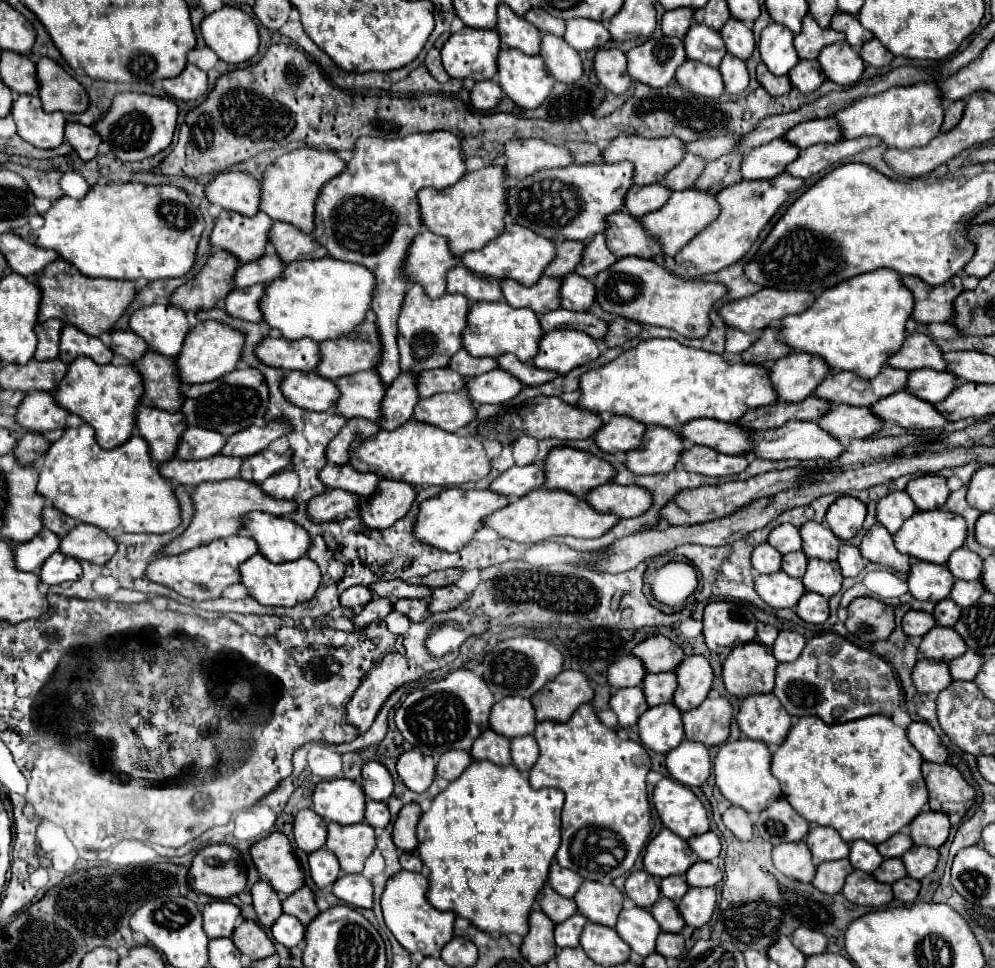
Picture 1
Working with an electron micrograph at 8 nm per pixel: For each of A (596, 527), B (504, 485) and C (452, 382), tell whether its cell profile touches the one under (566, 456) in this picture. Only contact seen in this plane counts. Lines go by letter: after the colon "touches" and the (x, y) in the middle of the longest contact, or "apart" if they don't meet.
A: touches (566, 491)
B: touches (544, 475)
C: apart

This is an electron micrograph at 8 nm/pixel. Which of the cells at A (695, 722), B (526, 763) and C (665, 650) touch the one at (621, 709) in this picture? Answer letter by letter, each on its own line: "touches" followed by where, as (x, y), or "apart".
A: apart
B: apart
C: apart

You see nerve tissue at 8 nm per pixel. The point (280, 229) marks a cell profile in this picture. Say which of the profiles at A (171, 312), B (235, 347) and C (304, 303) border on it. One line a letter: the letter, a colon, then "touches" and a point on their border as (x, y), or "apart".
A: apart
B: apart
C: touches (307, 259)

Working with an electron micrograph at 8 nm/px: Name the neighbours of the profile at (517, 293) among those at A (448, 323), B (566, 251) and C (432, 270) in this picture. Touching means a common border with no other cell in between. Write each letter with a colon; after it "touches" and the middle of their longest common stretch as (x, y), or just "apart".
A: apart
B: touches (552, 276)
C: apart

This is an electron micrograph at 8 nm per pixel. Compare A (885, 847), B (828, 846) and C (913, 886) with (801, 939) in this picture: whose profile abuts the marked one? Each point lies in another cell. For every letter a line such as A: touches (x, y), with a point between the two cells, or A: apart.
A: apart
B: apart
C: apart

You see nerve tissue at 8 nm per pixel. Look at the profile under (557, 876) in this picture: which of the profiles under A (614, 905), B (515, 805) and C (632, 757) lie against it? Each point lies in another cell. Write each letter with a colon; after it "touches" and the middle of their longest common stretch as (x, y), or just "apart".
A: touches (578, 889)
B: touches (548, 870)
C: touches (569, 869)

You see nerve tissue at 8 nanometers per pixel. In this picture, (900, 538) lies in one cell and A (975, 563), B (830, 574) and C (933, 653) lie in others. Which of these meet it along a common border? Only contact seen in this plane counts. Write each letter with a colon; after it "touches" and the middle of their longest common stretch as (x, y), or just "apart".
A: touches (952, 552)
B: apart
C: apart

